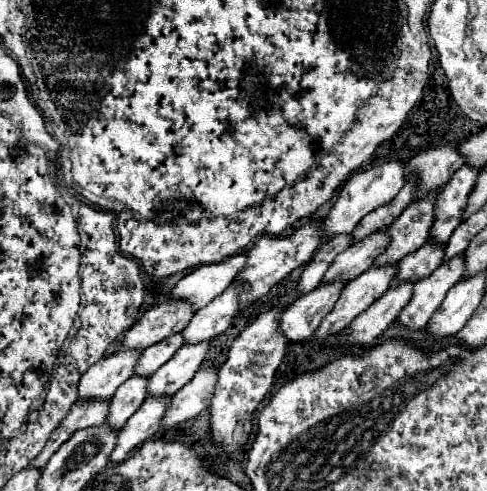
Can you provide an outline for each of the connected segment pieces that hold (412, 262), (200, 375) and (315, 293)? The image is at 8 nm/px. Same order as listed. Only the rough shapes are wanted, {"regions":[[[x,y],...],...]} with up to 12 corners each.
{"regions":[[[429,237],[399,261],[399,277],[427,277],[445,261],[447,243]],[[201,367],[173,395],[161,429],[193,419],[213,399],[219,369]],[[345,283],[301,295],[281,317],[289,341],[309,339]]]}

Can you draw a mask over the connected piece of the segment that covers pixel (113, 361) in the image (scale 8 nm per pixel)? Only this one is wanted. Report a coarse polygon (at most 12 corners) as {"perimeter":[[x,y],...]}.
{"perimeter":[[119,349],[91,365],[79,397],[109,399],[139,363],[139,349]]}

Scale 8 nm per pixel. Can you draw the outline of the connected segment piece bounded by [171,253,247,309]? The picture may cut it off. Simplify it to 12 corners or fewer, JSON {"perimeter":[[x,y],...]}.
{"perimeter":[[247,253],[187,273],[173,299],[197,309],[227,289],[247,263]]}

